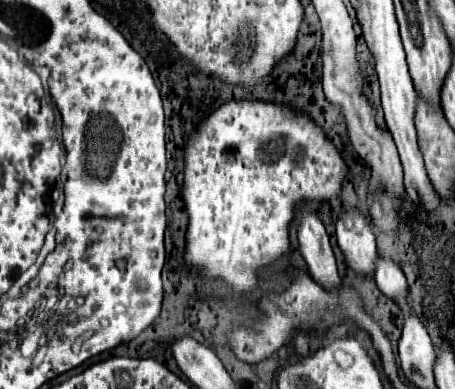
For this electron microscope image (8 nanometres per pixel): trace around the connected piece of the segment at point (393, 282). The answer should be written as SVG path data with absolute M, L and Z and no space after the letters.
M379 257L379 265L377 265L377 273L375 273L375 283L379 287L381 293L385 293L389 299L403 299L405 291L407 291L407 281L405 275L401 273L401 269L389 261L385 261L383 257Z

